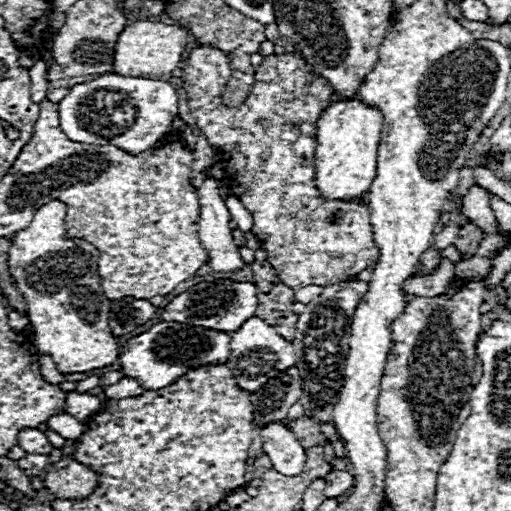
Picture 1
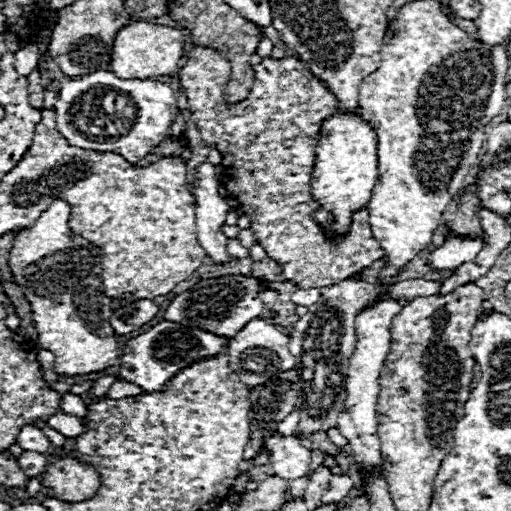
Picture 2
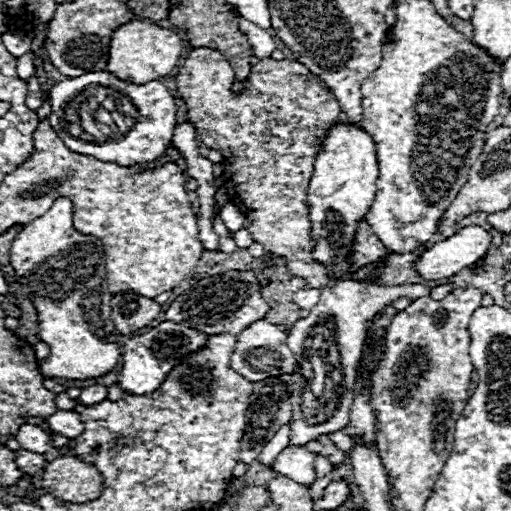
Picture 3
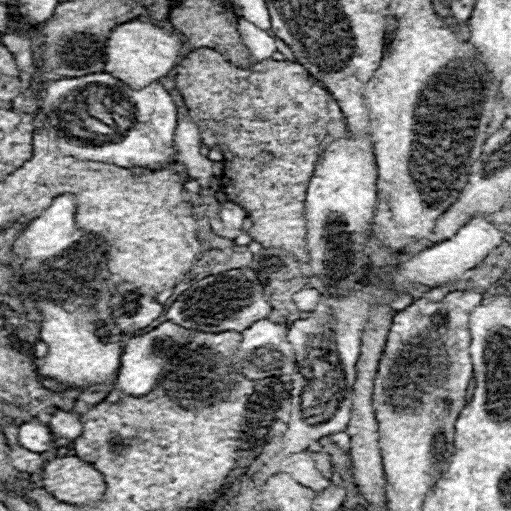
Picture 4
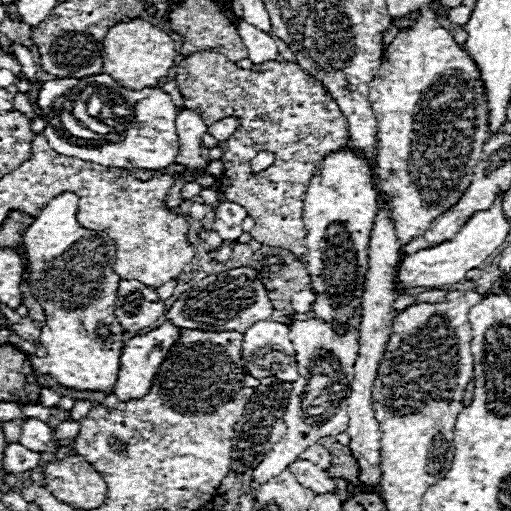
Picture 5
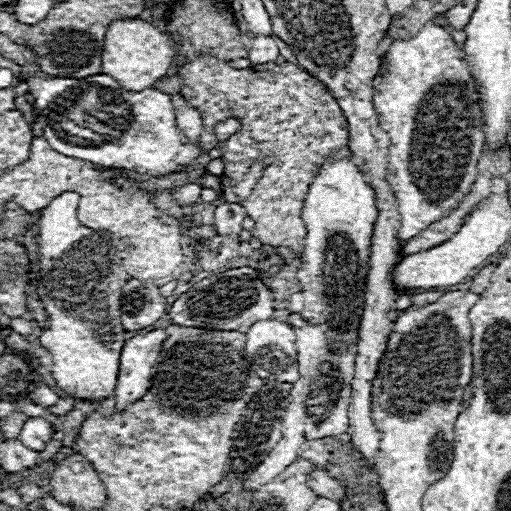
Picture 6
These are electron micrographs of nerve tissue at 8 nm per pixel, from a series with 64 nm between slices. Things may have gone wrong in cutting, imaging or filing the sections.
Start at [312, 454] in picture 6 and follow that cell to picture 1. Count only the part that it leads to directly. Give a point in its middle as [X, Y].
[314, 497]

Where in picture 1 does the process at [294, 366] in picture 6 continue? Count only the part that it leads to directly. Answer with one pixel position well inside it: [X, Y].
[257, 353]

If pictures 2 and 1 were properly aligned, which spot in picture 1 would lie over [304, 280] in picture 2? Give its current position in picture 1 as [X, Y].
[304, 280]

